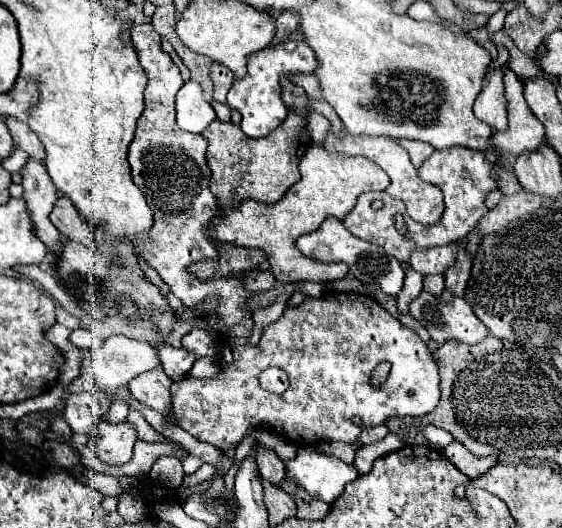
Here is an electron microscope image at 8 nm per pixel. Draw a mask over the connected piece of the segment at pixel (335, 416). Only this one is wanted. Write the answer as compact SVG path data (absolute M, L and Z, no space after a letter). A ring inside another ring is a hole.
M148 22L148 24L140 24L140 26L134 26L134 28L130 30L130 36L132 36L134 50L136 50L136 54L138 54L140 66L144 68L144 72L146 72L146 76L148 76L148 84L146 84L146 90L144 90L144 106L146 106L146 108L144 108L144 112L142 112L138 124L136 124L136 134L134 134L134 140L132 140L132 144L130 144L130 152L128 152L128 162L130 162L130 166L132 166L132 178L134 178L134 184L142 190L142 194L146 196L146 202L148 202L150 210L154 212L154 228L142 238L144 242L140 242L140 244L142 244L140 248L144 248L146 262L148 262L148 264L160 274L160 278L170 286L172 294L174 294L176 298L180 298L184 306L188 306L188 308L196 308L196 306L200 306L200 304L206 302L206 300L216 300L214 308L208 310L206 316L216 318L216 320L220 320L220 322L224 324L224 340L228 342L228 344L222 344L222 360L220 360L220 368L222 368L222 372L218 372L212 380L184 380L184 378L182 378L182 380L178 380L178 382L172 382L172 412L174 412L174 418L176 418L178 426L180 426L182 430L190 432L196 440L200 440L200 442L208 442L208 444L220 448L222 452L228 452L228 450L234 450L234 448L246 438L248 430L254 430L254 428L272 428L274 432L282 434L286 440L290 440L292 444L298 444L298 446L322 444L322 442L332 442L332 440L340 440L340 442L352 444L352 442L356 442L356 438L360 436L362 428L378 426L378 424L382 424L386 418L390 418L390 416L398 416L398 418L404 418L404 416L420 418L420 416L430 414L430 412L438 406L438 400L440 400L440 388L438 388L438 384L440 384L440 376L438 376L438 364L436 364L436 360L432 358L430 350L426 348L426 344L418 338L418 334L416 334L414 330L402 326L396 318L392 318L392 316L390 316L390 314L388 314L388 312L386 312L376 300L372 300L370 296L366 296L366 294L356 294L356 292L328 292L328 294L324 294L322 298L306 298L300 306L286 308L284 314L282 314L276 322L268 324L268 326L262 330L262 336L260 336L258 346L252 346L252 344L248 342L248 338L250 338L250 334L252 334L252 324L254 324L254 322L252 322L252 312L250 312L248 302L250 302L252 296L256 296L256 292L252 292L252 290L248 290L248 288L244 286L244 278L250 276L250 272L242 272L242 274L238 274L238 276L226 276L226 278L212 278L212 280L198 280L198 278L194 276L194 272L190 272L190 266L192 266L192 264L218 258L218 250L214 248L212 240L206 238L206 224L208 224L208 222L216 216L216 212L218 212L216 196L214 196L214 192L210 192L210 176L212 176L212 172L210 172L210 166L208 166L208 162L206 162L208 140L206 140L202 134L192 134L192 132L186 132L186 130L180 130L178 124L176 124L176 116L174 116L174 98L176 98L176 92L182 88L184 80L182 80L182 76L180 76L178 66L176 66L176 64L172 62L172 58L160 48L162 36L158 36L158 32L154 32L154 28L152 28L150 22ZM378 362L390 362L392 368L390 368L390 374L388 374L386 382L384 382L382 386L376 388L376 386L372 386L370 378L372 378L372 372L374 372L374 368L376 368ZM270 366L282 368L282 370L288 374L290 386L288 386L288 390L286 390L282 396L278 396L278 394L274 394L274 392L268 392L268 390L264 390L264 388L260 386L260 380L258 380L258 378L260 378L260 372L266 370L266 368L270 368ZM354 416L360 416L360 418L362 418L362 426L352 424L352 418L354 418Z

